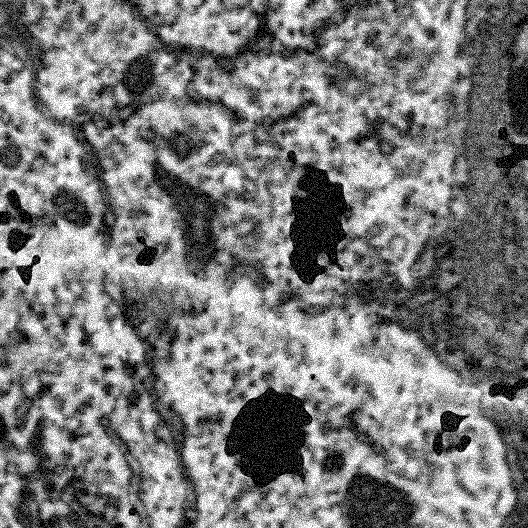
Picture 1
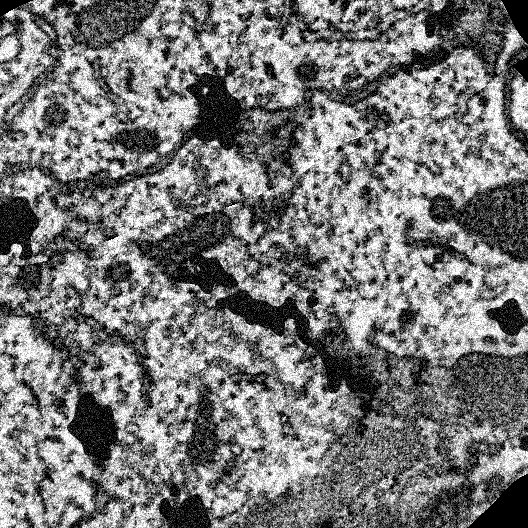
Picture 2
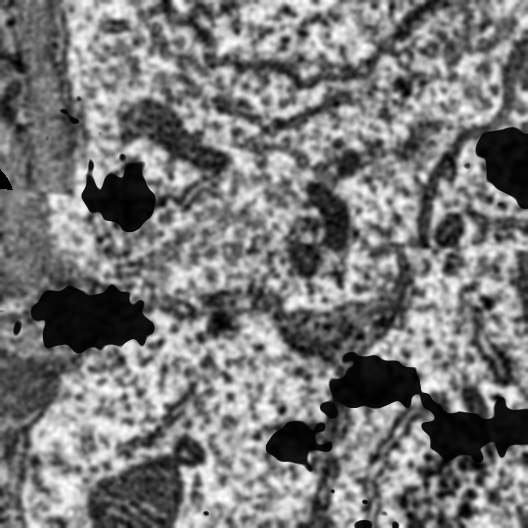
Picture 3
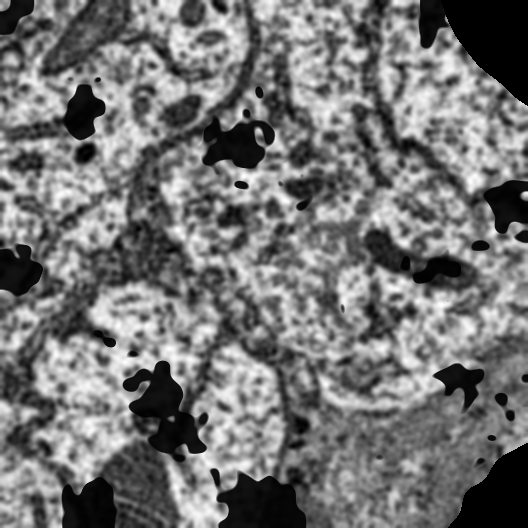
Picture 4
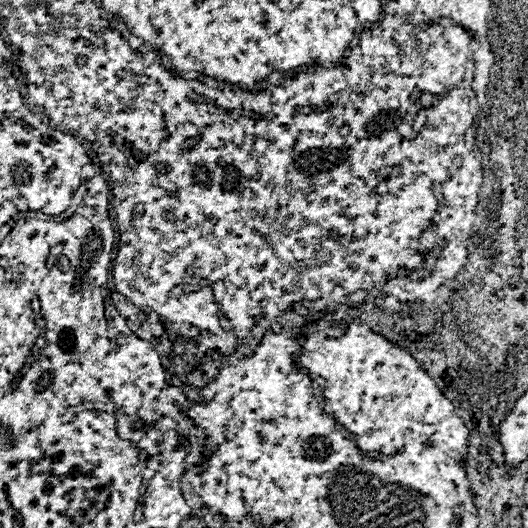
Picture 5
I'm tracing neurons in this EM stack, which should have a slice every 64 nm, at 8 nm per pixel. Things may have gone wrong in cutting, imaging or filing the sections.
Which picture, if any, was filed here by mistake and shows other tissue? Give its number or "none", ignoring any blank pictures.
none

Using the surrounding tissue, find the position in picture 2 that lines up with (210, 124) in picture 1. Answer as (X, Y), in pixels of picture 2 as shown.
(110, 311)

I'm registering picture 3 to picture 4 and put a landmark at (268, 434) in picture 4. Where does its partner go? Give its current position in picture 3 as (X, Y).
(109, 359)

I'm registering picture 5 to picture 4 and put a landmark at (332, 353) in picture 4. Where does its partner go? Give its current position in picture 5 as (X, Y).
(376, 263)

